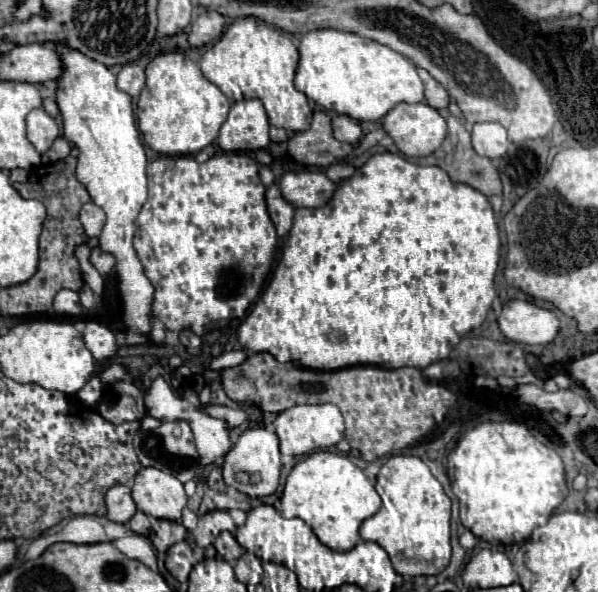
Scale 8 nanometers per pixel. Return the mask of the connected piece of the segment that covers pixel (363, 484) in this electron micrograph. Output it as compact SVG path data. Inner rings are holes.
M313 452L295 464L287 476L281 496L281 516L301 518L311 526L321 544L331 550L345 552L359 542L359 526L365 518L381 508L381 498L369 478L357 468L349 456L333 452Z

